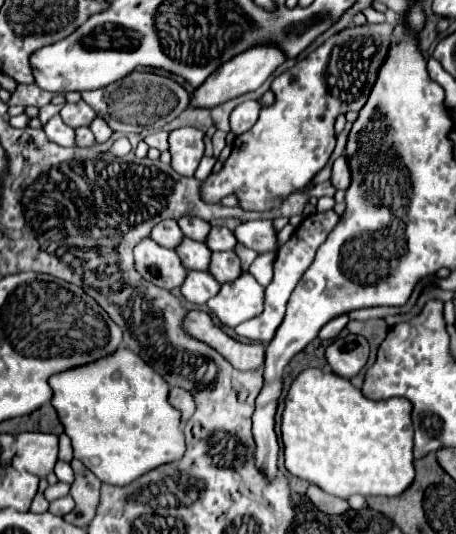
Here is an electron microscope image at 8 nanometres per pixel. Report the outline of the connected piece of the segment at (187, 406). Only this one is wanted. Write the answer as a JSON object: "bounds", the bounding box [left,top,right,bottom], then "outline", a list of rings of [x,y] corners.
{"bounds":[169,388,195,422],"outline":[[[171,388],[169,400],[171,400],[171,406],[175,406],[181,412],[181,422],[187,422],[193,416],[195,402],[193,402],[193,396],[189,392],[185,392],[181,388]]]}

